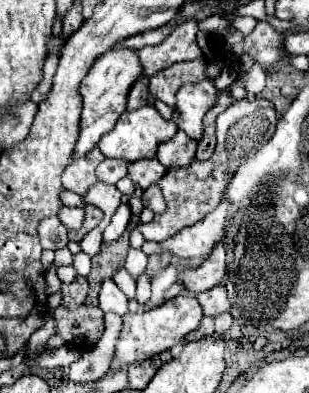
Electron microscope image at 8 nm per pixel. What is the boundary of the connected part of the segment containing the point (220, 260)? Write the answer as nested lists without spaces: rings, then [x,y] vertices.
[[[217,245],[213,249],[213,257],[209,257],[209,261],[205,261],[205,265],[197,265],[197,269],[185,269],[185,273],[181,273],[179,283],[183,283],[187,291],[201,293],[205,289],[219,285],[225,277],[225,271],[227,271],[225,249],[223,249],[223,245]]]

